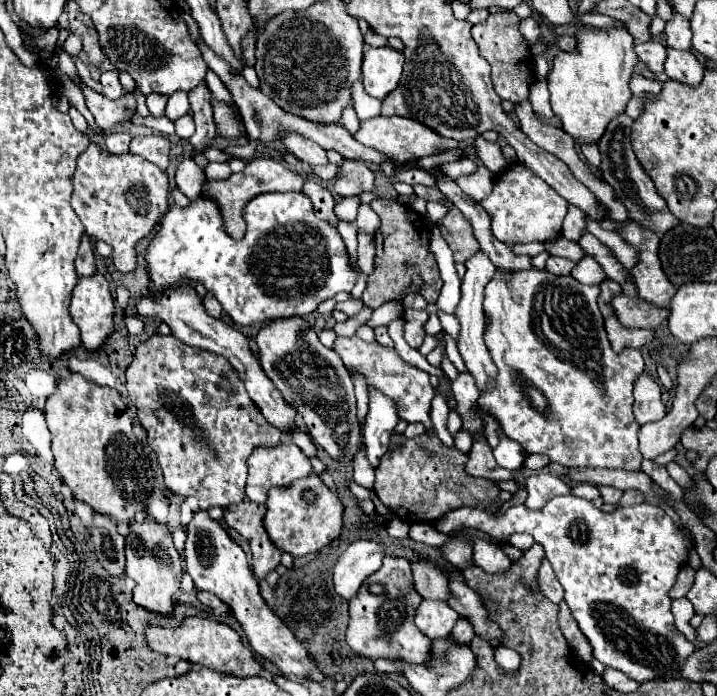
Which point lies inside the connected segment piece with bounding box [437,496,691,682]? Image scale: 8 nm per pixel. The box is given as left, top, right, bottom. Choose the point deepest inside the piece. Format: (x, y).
(616, 568)

